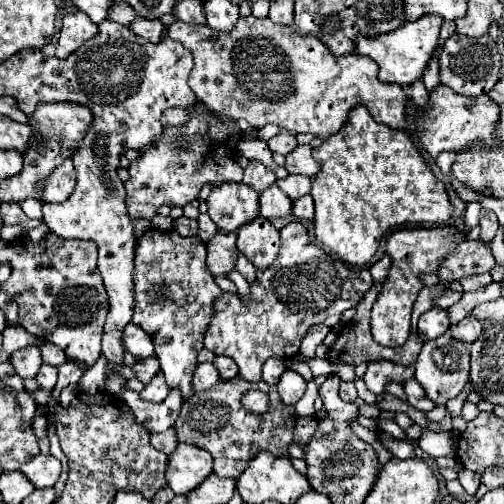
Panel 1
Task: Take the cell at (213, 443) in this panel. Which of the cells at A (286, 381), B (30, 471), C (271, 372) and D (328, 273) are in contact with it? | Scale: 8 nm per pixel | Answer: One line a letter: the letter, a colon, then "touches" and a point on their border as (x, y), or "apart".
A: touches (280, 398)
B: apart
C: touches (268, 384)
D: touches (249, 380)

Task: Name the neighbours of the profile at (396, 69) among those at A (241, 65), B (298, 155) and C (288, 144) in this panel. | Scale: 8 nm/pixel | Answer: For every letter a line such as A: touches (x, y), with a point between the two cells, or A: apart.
A: touches (378, 71)
B: apart
C: apart

